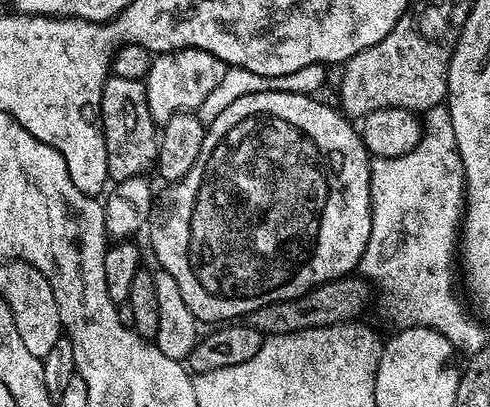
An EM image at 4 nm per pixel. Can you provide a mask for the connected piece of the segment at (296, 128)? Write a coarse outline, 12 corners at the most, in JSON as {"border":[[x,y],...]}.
{"border":[[240,97],[148,220],[206,325],[361,264],[359,128]]}

